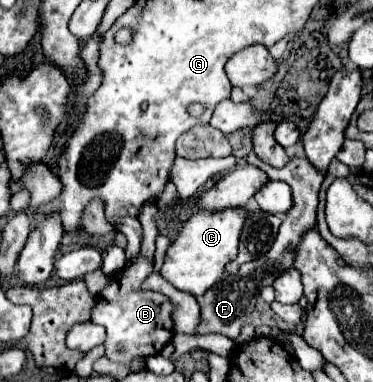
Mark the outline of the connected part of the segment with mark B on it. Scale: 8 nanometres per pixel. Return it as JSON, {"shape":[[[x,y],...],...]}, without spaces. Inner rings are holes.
{"shape":[[[138,254],[134,262],[128,262],[122,270],[114,272],[110,276],[110,282],[106,284],[106,288],[96,296],[96,306],[92,308],[92,322],[106,328],[105,356],[112,362],[118,362],[124,366],[132,366],[136,360],[146,362],[148,358],[158,354],[174,336],[174,322],[172,322],[174,304],[172,304],[172,300],[154,290],[140,290],[140,284],[150,274],[152,274],[152,262],[148,258],[144,258],[142,254]],[[118,346],[124,346],[124,352],[118,352]]]}

